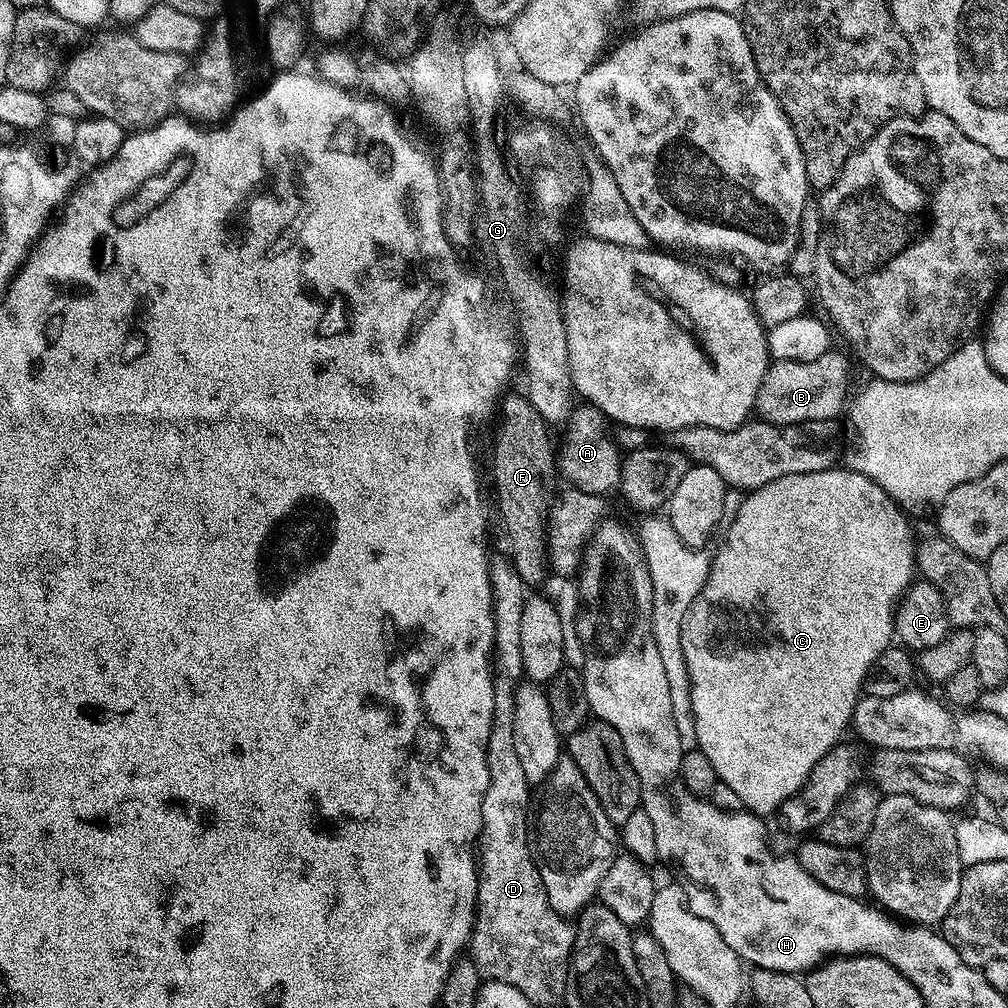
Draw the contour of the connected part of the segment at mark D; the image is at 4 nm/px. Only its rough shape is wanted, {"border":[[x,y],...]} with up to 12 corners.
{"border":[[491,557],[494,718],[470,959],[534,1006],[568,991],[576,928],[530,843],[514,750],[526,585]]}

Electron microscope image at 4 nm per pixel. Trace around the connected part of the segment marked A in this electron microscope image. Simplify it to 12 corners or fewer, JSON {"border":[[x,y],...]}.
{"border":[[573,407],[558,472],[603,497],[620,483],[621,449],[604,413]]}

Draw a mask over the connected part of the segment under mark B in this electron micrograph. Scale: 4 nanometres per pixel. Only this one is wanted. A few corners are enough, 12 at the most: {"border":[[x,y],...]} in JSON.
{"border":[[848,362],[769,363],[755,396],[769,424],[838,418]]}

